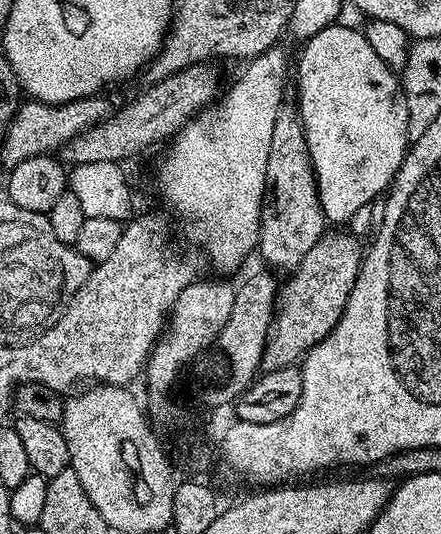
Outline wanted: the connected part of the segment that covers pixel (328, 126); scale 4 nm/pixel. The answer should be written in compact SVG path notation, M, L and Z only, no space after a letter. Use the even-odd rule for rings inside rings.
M338 22L328 26L318 27L318 32L310 38L305 44L305 49L301 52L301 57L297 60L297 68L295 64L295 76L297 72L297 97L295 103L301 114L303 122L303 130L307 138L307 150L311 154L311 162L315 170L315 178L317 179L317 197L321 203L321 208L325 212L326 221L341 226L344 220L349 220L356 214L360 208L365 208L377 195L384 193L386 189L392 185L393 179L397 176L401 163L405 161L405 154L409 151L411 143L407 132L407 98L402 88L402 81L399 79L398 73L387 66L387 62L383 62L383 58L379 58L379 54L375 54L375 50L371 46L371 42L367 42L364 31L353 28L344 28L344 23Z

